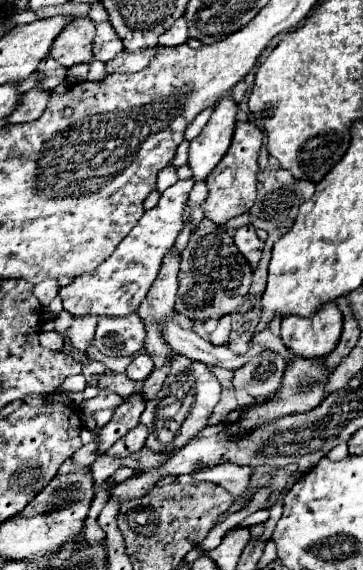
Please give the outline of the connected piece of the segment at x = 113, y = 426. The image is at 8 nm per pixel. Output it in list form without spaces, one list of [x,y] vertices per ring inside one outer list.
[[[140,392],[132,394],[130,398],[126,398],[114,412],[114,418],[98,430],[98,442],[100,442],[100,448],[98,452],[104,454],[116,440],[120,440],[126,432],[130,432],[132,428],[138,426],[140,422],[140,416],[146,408],[146,400]]]

